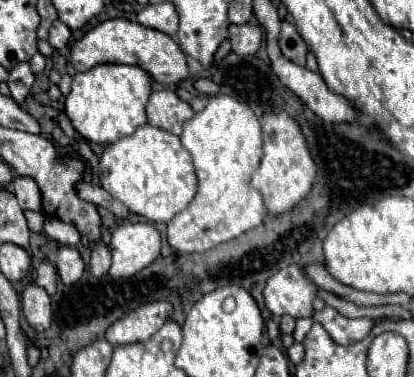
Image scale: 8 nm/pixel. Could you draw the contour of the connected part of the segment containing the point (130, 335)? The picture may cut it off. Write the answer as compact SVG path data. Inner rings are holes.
M150 302L132 310L106 330L106 340L112 346L146 342L166 320L172 318L170 302Z

